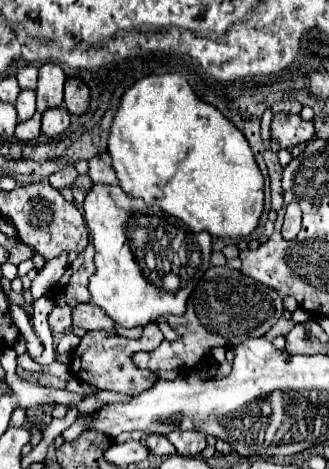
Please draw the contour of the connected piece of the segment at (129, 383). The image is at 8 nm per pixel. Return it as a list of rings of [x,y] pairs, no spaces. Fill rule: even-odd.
[[[148,324],[148,328],[144,328],[142,336],[136,340],[118,336],[114,330],[112,332],[86,332],[78,344],[78,348],[72,354],[70,360],[70,370],[76,372],[74,378],[92,384],[100,390],[112,390],[112,392],[124,392],[124,394],[136,394],[142,392],[144,388],[150,388],[156,382],[156,376],[150,370],[138,370],[132,362],[130,356],[138,350],[150,352],[154,348],[160,346],[160,342],[164,340],[158,324]]]

